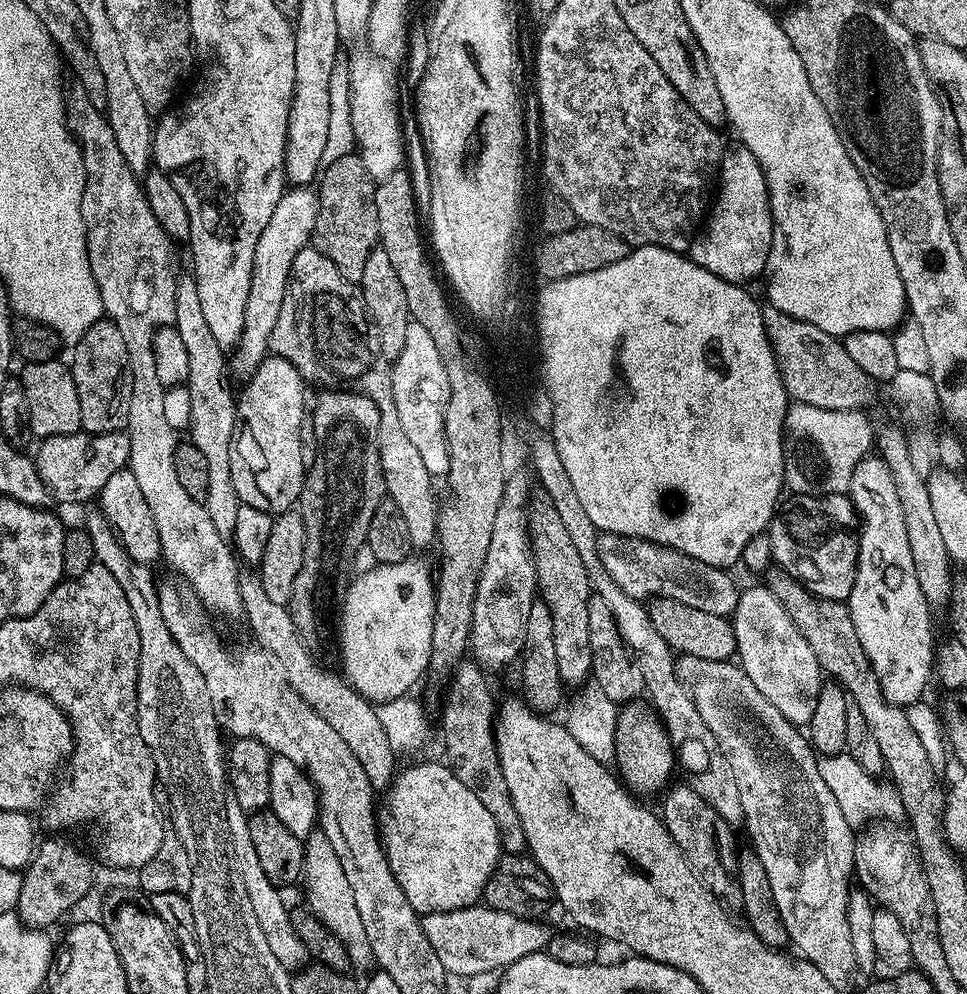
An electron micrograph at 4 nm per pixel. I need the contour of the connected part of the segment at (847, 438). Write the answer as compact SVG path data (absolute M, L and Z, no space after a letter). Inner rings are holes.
M792 402L788 405L788 413L784 424L794 424L794 430L804 436L810 444L814 444L818 450L824 450L824 454L832 458L832 478L828 476L826 482L826 496L839 496L847 493L850 486L850 478L854 474L854 466L869 455L874 448L874 424L864 417L863 411L857 410L824 410L818 406L810 406L799 402ZM838 454L838 456L836 456ZM834 464L838 470L834 470Z

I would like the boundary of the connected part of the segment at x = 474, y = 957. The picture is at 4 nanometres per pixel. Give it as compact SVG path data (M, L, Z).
M487 906L430 912L423 917L422 923L426 938L430 946L434 946L434 954L438 954L438 962L442 962L444 971L461 978L483 974L486 970L500 972L518 962L518 958L543 952L550 935L549 925L539 919L506 914Z

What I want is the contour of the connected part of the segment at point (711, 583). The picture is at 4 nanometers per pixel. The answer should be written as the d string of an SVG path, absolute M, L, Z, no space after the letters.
M600 532L598 538L598 554L602 558L602 566L606 566L606 574L626 590L634 599L641 602L653 598L674 598L678 602L686 602L686 606L694 606L697 610L706 610L706 614L718 614L731 617L732 611L738 606L741 589L736 588L732 581L732 572L710 566L706 562L698 562L692 556L682 554L673 548L655 544L649 540L639 540L633 536L623 536L613 532Z

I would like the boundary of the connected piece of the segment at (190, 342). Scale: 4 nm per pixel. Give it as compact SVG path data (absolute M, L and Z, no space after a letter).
M191 274L181 275L176 282L176 293L174 294L174 326L178 330L178 335L182 338L182 343L186 346L186 354L190 358L190 370L186 387L190 390L190 416L191 425L190 442L206 454L206 462L210 473L210 486L206 490L206 498L202 501L205 510L210 514L210 522L214 522L214 527L218 534L225 538L231 537L234 530L234 518L238 518L238 510L242 503L241 493L236 491L236 481L232 479L232 467L230 466L230 454L232 453L232 442L236 434L236 401L237 397L232 396L232 388L228 385L230 381L230 368L226 363L226 350L218 346L214 339L214 333L210 330L209 323L202 311L202 302L198 299L198 286L196 277Z

